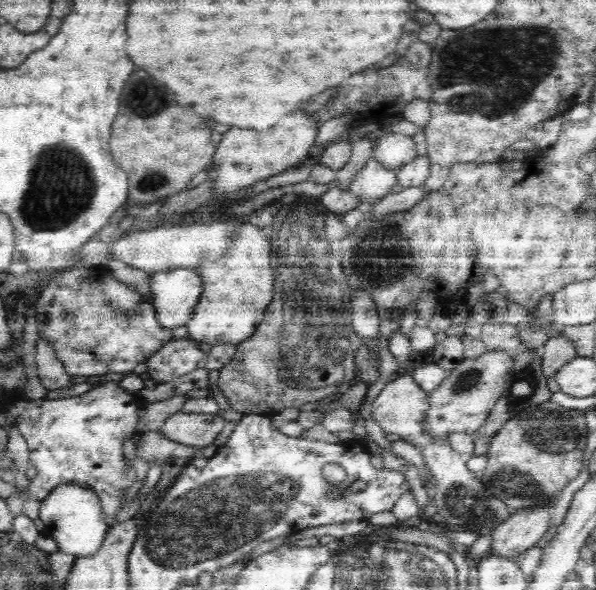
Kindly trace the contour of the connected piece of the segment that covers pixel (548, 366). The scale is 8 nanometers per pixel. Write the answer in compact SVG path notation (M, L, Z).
M565 335L549 337L539 354L542 358L542 371L553 378L557 371L577 355L576 348Z

